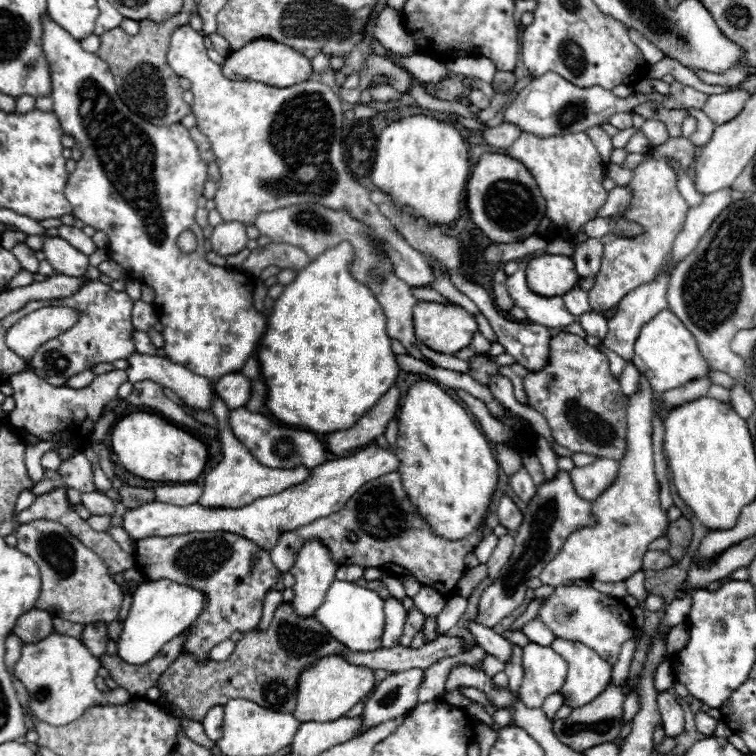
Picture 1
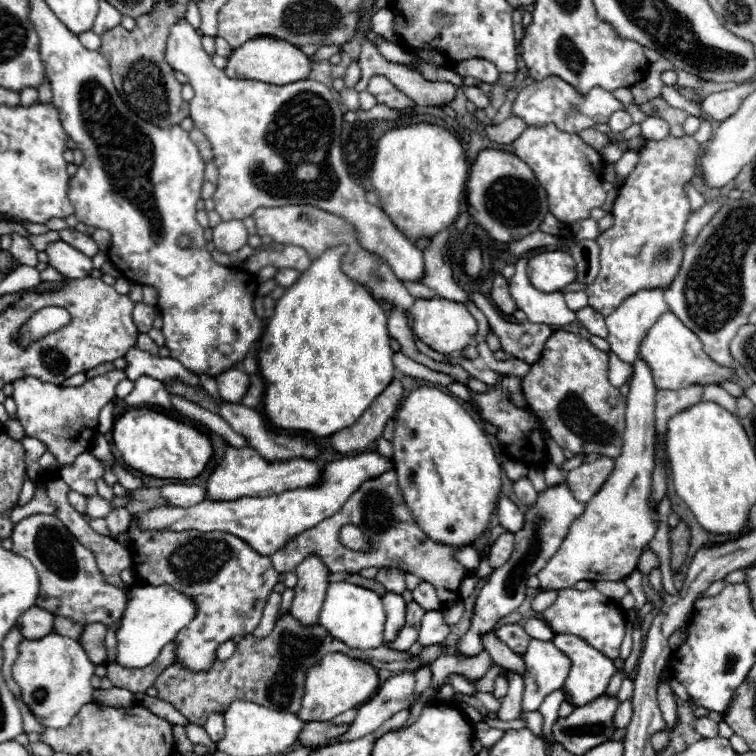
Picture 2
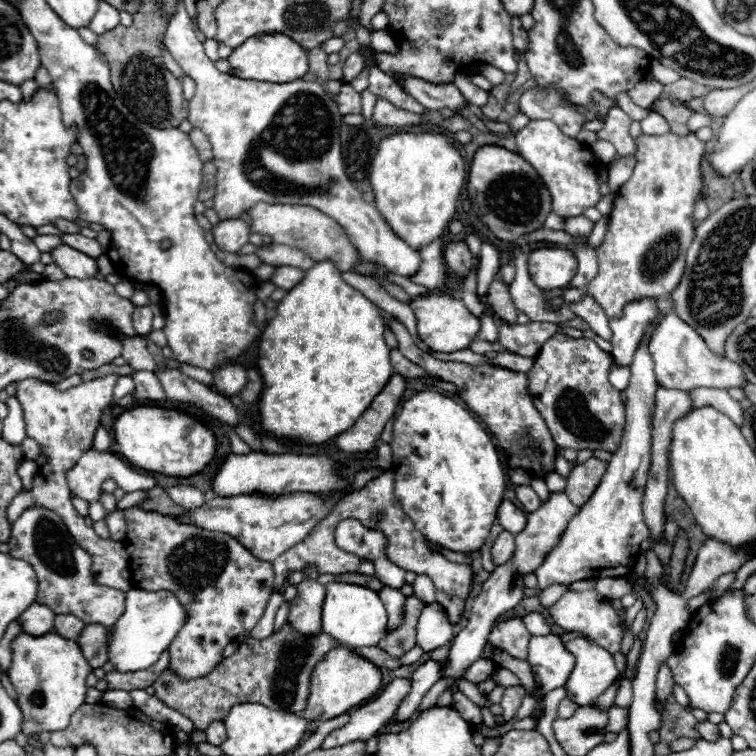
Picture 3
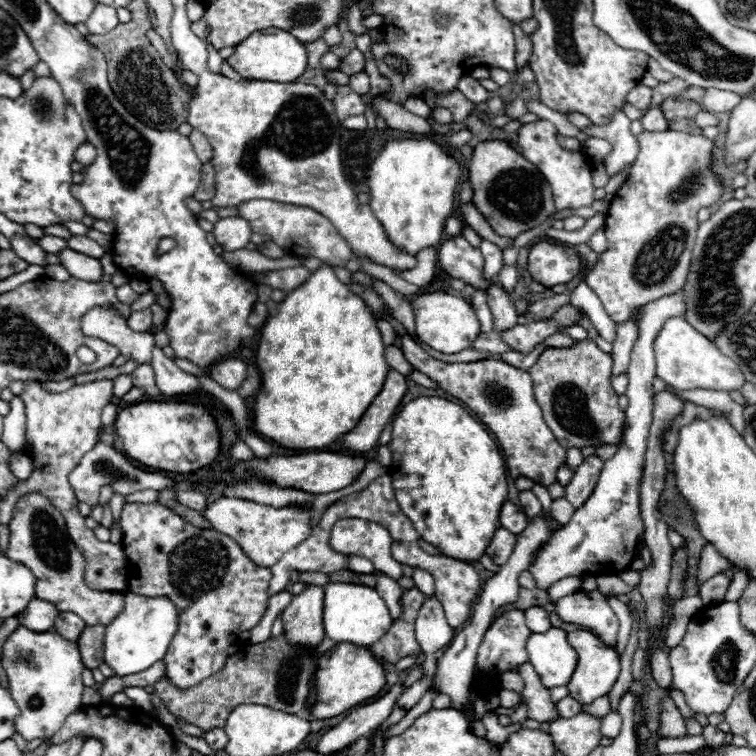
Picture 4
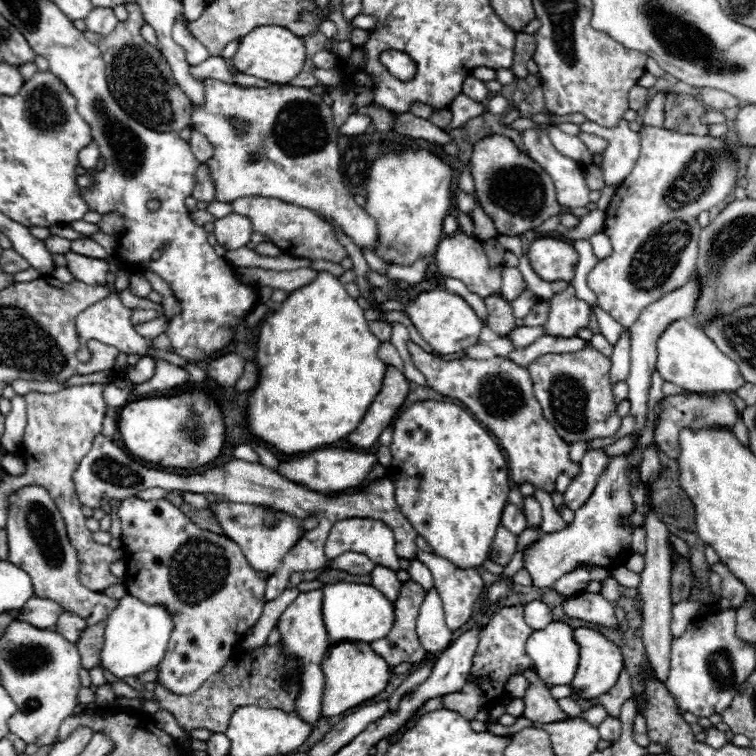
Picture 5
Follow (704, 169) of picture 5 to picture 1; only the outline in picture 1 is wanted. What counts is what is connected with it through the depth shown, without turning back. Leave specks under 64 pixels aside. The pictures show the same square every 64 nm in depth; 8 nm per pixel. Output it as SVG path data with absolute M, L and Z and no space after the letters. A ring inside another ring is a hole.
M668 138L666 146L654 148L654 158L644 160L634 168L634 178L630 180L630 188L634 190L632 204L628 212L622 216L626 220L638 222L644 228L644 234L636 238L622 238L622 236L604 236L604 254L602 254L602 266L596 276L596 284L588 290L590 306L598 312L610 310L616 306L630 290L638 288L640 284L652 282L656 278L656 272L664 264L666 256L670 254L670 248L678 236L678 232L684 226L684 218L688 212L686 200L676 190L676 174L668 166L666 156L680 160L682 170L688 170L694 162L696 148L688 138Z

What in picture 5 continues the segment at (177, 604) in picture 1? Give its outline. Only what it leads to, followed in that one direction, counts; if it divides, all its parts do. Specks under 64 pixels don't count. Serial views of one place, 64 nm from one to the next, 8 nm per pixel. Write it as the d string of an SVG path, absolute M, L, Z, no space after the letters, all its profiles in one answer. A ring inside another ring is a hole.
M124 596L118 608L108 616L104 624L104 646L100 652L100 664L110 670L116 678L136 676L158 666L166 654L170 634L174 630L172 614L162 604L144 604L134 596Z

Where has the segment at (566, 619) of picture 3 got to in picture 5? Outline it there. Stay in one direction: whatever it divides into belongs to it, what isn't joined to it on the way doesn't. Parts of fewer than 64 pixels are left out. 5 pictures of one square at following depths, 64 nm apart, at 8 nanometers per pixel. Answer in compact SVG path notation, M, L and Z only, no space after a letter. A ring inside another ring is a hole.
M582 592L580 596L568 598L562 608L564 608L566 616L576 618L576 620L586 620L592 624L600 624L604 628L616 628L618 626L612 602L604 600L600 594Z

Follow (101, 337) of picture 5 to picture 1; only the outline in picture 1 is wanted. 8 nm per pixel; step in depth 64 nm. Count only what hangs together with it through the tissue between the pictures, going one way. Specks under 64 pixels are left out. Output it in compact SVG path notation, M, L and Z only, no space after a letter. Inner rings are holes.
M134 352L128 358L126 374L130 384L136 384L140 380L152 380L164 388L170 388L190 408L196 408L196 410L212 408L212 396L214 396L212 382L204 376L192 374L184 366L178 366L168 358Z

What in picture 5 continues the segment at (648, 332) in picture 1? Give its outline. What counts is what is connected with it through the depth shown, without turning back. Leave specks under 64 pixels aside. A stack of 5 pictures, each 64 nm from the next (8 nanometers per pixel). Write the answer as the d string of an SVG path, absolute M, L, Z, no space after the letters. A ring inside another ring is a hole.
M682 318L666 328L662 332L662 338L658 338L658 362L656 370L666 382L672 382L684 390L690 392L736 392L740 386L744 386L744 378L730 358L722 354L714 342L698 330L690 320Z

